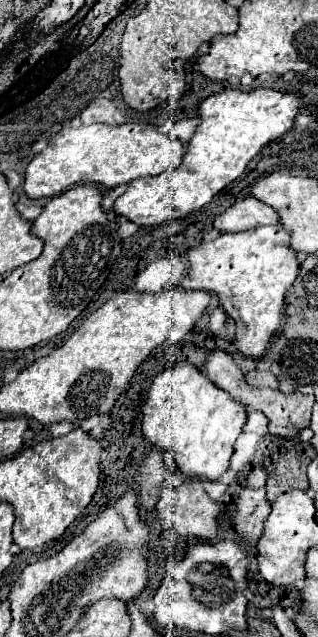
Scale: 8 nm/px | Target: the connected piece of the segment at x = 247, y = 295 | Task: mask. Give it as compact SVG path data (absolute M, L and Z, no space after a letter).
M276 224L238 234L220 234L210 242L190 248L186 260L190 266L178 286L216 294L218 304L236 324L236 350L246 358L260 358L274 332L282 326L284 296L298 276L296 254L286 246L286 230Z

